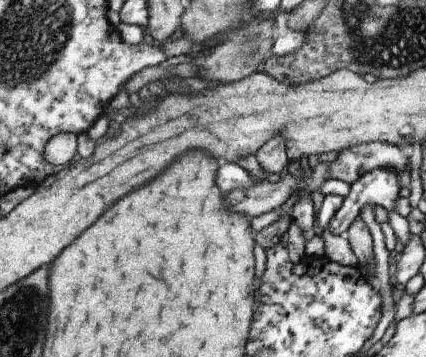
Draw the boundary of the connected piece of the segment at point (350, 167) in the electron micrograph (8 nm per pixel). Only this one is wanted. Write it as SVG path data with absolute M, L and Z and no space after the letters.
M379 141L348 146L333 154L336 158L328 164L328 179L336 178L348 185L353 184L360 176L378 168L392 168L396 174L410 168L407 155L392 144Z

